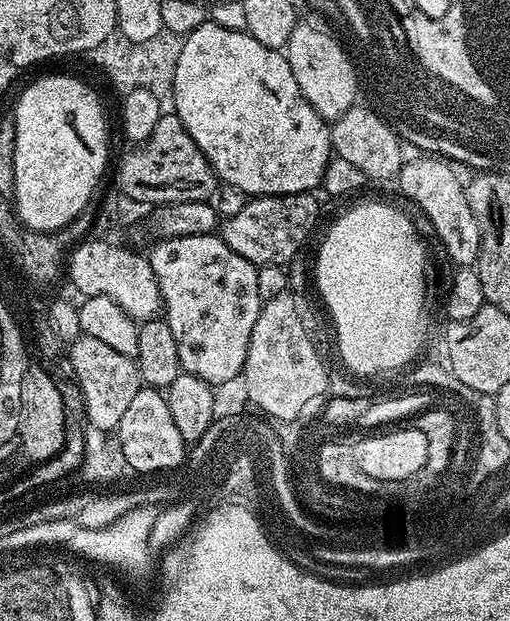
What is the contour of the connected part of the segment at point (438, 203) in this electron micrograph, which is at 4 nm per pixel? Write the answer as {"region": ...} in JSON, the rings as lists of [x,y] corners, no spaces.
{"region":[[[419,156],[414,162],[406,161],[400,170],[401,190],[409,198],[417,201],[417,206],[429,217],[445,254],[457,268],[469,268],[476,263],[479,252],[479,224],[475,212],[471,212],[466,187],[461,186],[457,174],[437,156]]]}

